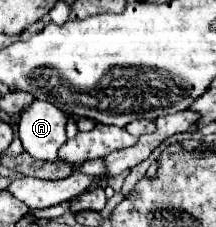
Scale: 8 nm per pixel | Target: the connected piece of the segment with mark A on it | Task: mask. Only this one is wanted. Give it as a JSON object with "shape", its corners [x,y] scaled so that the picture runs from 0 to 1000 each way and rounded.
{"shape":[[[162,441],[97,493],[88,520],[88,617],[153,696],[264,714],[264,661],[310,617],[301,599],[310,511],[236,449]]]}

